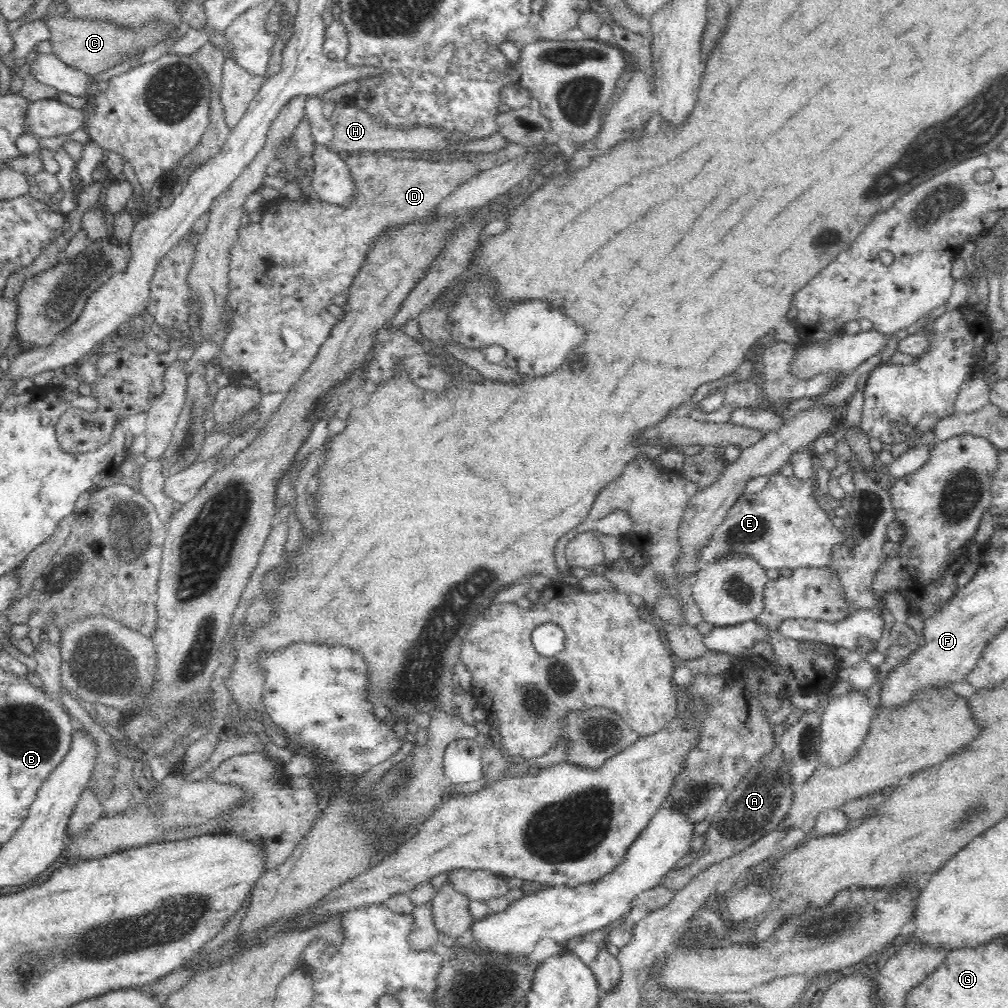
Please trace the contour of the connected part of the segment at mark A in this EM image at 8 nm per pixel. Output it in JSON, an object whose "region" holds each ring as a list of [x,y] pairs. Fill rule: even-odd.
{"region":[[[777,743],[770,754],[764,754],[760,762],[748,770],[747,775],[727,796],[722,808],[711,819],[705,832],[706,842],[702,848],[702,856],[689,866],[668,872],[662,878],[661,886],[674,892],[683,890],[706,868],[747,850],[749,846],[761,840],[762,836],[774,832],[791,809],[795,788],[796,786],[791,784],[789,766],[783,759],[782,749]]]}

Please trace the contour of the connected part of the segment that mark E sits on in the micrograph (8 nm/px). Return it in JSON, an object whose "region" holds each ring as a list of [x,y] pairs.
{"region":[[[816,474],[808,480],[769,475],[765,487],[756,493],[746,490],[726,518],[716,527],[711,539],[697,552],[703,567],[732,554],[748,554],[766,570],[802,567],[828,567],[830,554],[845,538],[840,528],[834,527],[827,512],[820,509],[813,484]]]}

